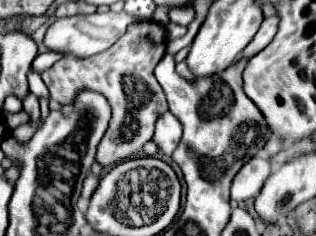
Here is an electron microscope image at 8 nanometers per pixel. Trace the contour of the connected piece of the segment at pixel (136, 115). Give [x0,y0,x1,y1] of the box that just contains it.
[40,21,168,167]

